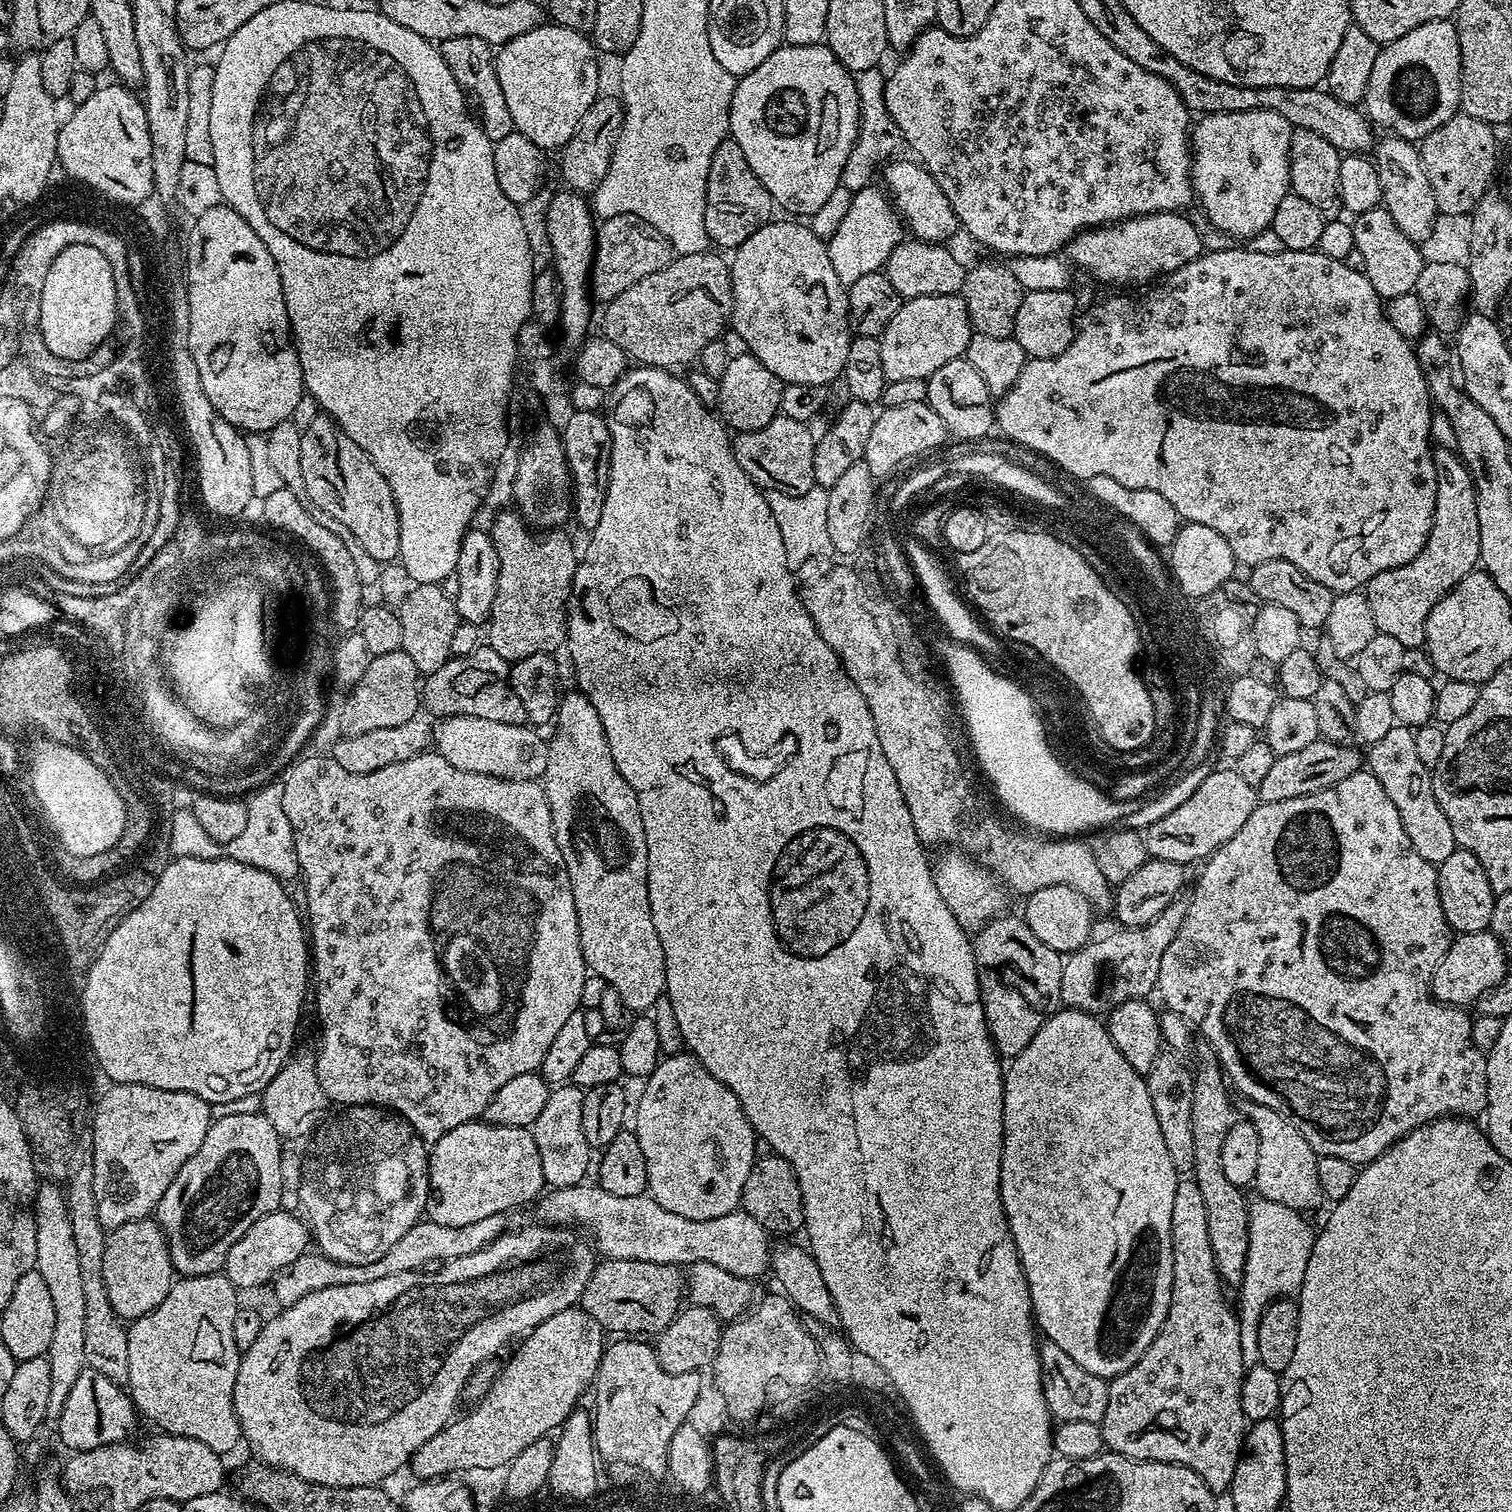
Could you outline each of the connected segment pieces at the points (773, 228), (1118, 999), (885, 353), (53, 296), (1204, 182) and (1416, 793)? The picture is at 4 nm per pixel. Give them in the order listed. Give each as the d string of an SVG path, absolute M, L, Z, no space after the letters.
M792 218L784 219L788 220L777 219L754 230L754 234L750 234L750 238L746 238L746 242L742 242L731 253L730 328L746 341L750 355L758 358L758 362L762 362L770 374L777 376L781 385L801 384L820 388L831 380L841 379L846 366L846 354L850 354L854 333L848 327L848 293L838 274L834 274L827 243L823 239L819 240L804 225L807 223Z
M1177 898L1170 906L1166 906L1166 910L1162 910L1162 914L1158 914L1158 918L1154 918L1154 922L1146 926L1120 926L1115 929L1117 932L1089 939L1083 948L1064 960L1060 987L1061 1005L1076 1008L1079 1012L1107 1014L1127 1000L1151 997L1156 992L1162 954L1166 954L1166 946L1174 942L1174 934L1178 934L1178 926L1182 926L1182 918L1186 918L1187 909L1187 903Z
M934 294L904 300L878 337L885 381L902 378L927 380L934 370L946 366L946 362L961 359L967 353L973 331L963 295Z
M71 244L64 248L64 256L60 256L60 260L56 260L56 268L52 268L52 272L48 272L48 284L44 284L44 336L48 336L48 344L52 344L52 352L60 352L60 356L81 356L87 361L91 357L91 352L99 346L100 343L107 341L111 337L116 326L116 291L114 290L114 274L110 270L110 262L108 256L102 254L102 250L98 250L94 246L86 246L85 244Z
M1270 110L1210 114L1197 121L1190 128L1192 190L1198 204L1200 200L1203 219L1240 242L1271 229L1274 210L1292 187L1292 124Z
M1403 726L1394 727L1378 742L1370 745L1367 752L1367 771L1372 772L1374 778L1378 778L1378 782L1382 782L1382 790L1386 790L1386 798L1390 798L1390 802L1394 802L1394 810L1398 810L1398 818L1402 820L1402 826L1406 830L1414 850L1418 850L1418 854L1422 854L1422 858L1426 858L1426 862L1431 864L1439 866L1442 862L1446 862L1446 858L1450 858L1450 854L1457 849L1456 839L1454 832L1450 830L1450 822L1447 821L1446 814L1442 814L1442 806L1438 806L1438 798L1434 798L1434 786L1429 765L1424 764L1422 758L1418 758L1418 750L1414 746L1413 729Z

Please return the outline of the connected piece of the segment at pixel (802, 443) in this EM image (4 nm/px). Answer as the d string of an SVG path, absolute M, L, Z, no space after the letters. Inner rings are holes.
M778 414L762 430L736 432L731 437L732 453L746 470L746 474L764 490L778 490L782 494L801 496L817 487L814 478L814 450L816 440L807 423L789 416Z

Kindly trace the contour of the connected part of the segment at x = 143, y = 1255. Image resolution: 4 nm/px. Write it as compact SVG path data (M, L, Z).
M145 1218L126 1222L107 1233L106 1250L102 1254L102 1278L110 1306L120 1319L131 1322L150 1314L166 1294L170 1294L174 1283L174 1269L164 1231L155 1219Z

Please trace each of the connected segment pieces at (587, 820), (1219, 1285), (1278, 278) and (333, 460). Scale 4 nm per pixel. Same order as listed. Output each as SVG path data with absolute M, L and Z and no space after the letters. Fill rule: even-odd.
M579 690L571 691L565 691L560 697L554 721L556 733L550 736L548 740L548 761L546 762L546 770L542 777L544 793L550 806L550 818L554 826L556 841L563 851L564 866L568 869L570 886L574 894L574 906L578 914L580 945L582 946L584 962L588 965L588 971L591 975L601 976L607 984L614 986L614 990L618 990L618 998L622 998L624 1007L628 1009L629 1013L644 1014L649 1010L655 1009L657 1000L665 995L666 962L664 961L662 942L658 938L658 930L654 930L654 918L650 914L650 898L648 897L648 851L646 850L646 834L642 826L642 814L640 813L638 798L634 794L634 790L628 785L626 778L622 778L618 766L614 766L614 758L610 754L610 746L604 736L602 718L598 718L598 710L594 710L594 706L584 696L583 692Z
M1177 1179L1174 1190L1174 1214L1170 1218L1174 1274L1170 1306L1160 1333L1150 1346L1122 1374L1108 1380L1109 1400L1100 1423L1107 1451L1117 1452L1131 1460L1150 1460L1177 1464L1194 1470L1213 1494L1224 1494L1232 1487L1234 1470L1240 1461L1246 1435L1242 1410L1242 1382L1246 1371L1242 1362L1240 1322L1237 1313L1224 1297L1226 1285L1221 1280L1214 1254L1210 1250L1210 1230L1206 1230L1206 1201L1195 1179Z
M1231 246L1217 252L1205 251L1144 290L1149 292L1136 297L1112 296L1094 305L1085 316L1083 313L1076 337L1062 354L1025 363L1014 386L995 405L995 427L1001 428L999 431L1007 439L1052 459L1077 481L1105 476L1134 490L1158 490L1174 506L1181 521L1210 526L1210 530L1222 534L1241 565L1281 560L1298 566L1302 574L1322 582L1333 594L1363 589L1382 570L1394 570L1418 558L1426 538L1430 538L1436 509L1436 475L1430 443L1434 405L1415 347L1387 320L1385 305L1363 271L1350 265L1326 258L1318 250L1262 254L1249 246Z
M319 414L303 425L302 482L306 486L308 504L326 510L330 518L343 522L354 533L354 538L369 552L370 558L381 562L395 561L400 554L398 506L394 494L382 478L378 466L327 414Z

